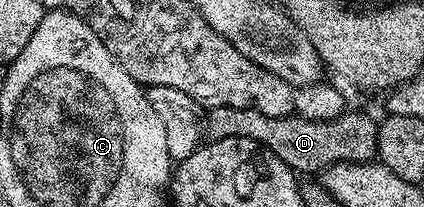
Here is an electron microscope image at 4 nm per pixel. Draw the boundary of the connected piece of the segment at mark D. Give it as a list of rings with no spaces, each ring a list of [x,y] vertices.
[[[211,107],[207,114],[207,135],[210,140],[247,137],[266,147],[294,173],[320,173],[333,163],[368,163],[377,153],[378,120],[353,109],[346,110],[344,115],[334,119],[302,119],[296,113],[287,117],[267,117],[267,113],[259,113],[254,107]]]

